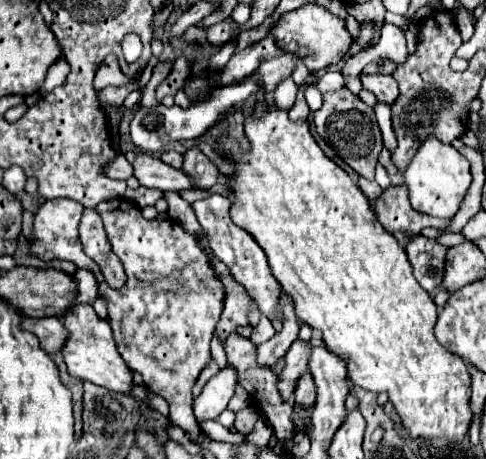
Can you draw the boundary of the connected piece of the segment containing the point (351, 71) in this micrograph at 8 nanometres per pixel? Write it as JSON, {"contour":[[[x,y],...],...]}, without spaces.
{"contour":[[[383,25],[381,29],[381,39],[375,47],[369,47],[353,57],[349,57],[345,61],[345,67],[343,67],[343,75],[349,75],[349,77],[357,77],[361,73],[361,69],[369,63],[379,63],[379,61],[393,61],[397,65],[405,63],[407,61],[407,45],[405,45],[405,35],[399,27],[395,25]]]}

